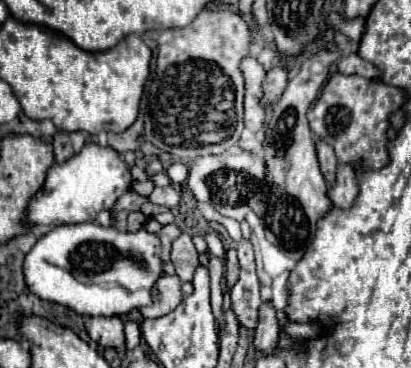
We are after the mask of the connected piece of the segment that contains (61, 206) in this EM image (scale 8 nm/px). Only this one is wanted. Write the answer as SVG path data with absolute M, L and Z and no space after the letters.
M85 144L79 154L63 164L53 164L47 172L47 180L43 188L35 194L27 208L27 220L31 226L35 224L75 224L95 220L99 210L109 210L115 200L127 192L131 184L131 174L127 164L119 158L113 148L103 148L99 144Z

